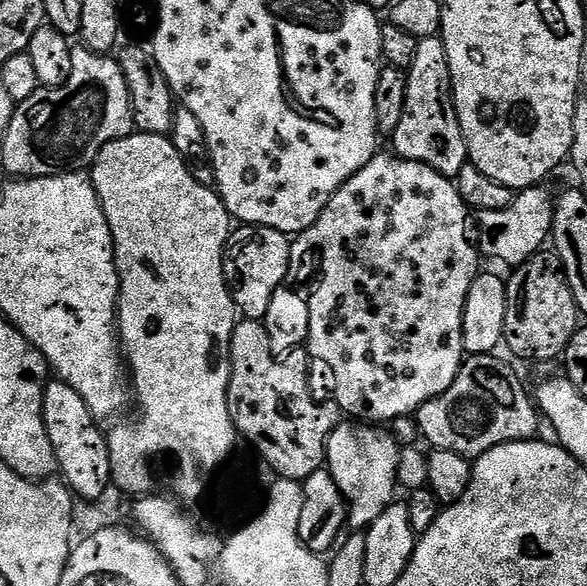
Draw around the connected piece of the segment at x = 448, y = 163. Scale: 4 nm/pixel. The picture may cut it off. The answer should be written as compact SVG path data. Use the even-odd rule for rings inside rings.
M439 35L420 41L418 54L414 54L412 67L407 69L406 106L402 110L402 122L390 138L395 155L404 160L422 162L442 175L455 178L469 163L468 147L458 122L456 107L452 101L452 79L446 58L446 46Z

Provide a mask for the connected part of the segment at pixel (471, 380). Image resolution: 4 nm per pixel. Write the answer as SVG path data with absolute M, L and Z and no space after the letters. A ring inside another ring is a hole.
M489 354L465 359L452 385L414 413L421 437L428 439L433 449L475 458L499 444L531 440L539 433L542 417L529 389L524 389L506 361L496 358Z

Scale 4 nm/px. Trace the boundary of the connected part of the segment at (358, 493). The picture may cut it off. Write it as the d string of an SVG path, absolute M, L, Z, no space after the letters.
M341 422L328 439L326 471L338 482L346 505L346 524L352 530L367 530L397 499L397 474L401 445L387 427L372 422Z

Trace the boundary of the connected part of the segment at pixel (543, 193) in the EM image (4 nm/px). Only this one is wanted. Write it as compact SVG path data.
M547 187L522 188L513 195L510 206L493 212L481 212L480 240L478 248L485 257L501 260L504 264L519 266L525 264L531 256L537 255L544 243L548 244L552 236L552 223L556 201L553 194L547 192Z

